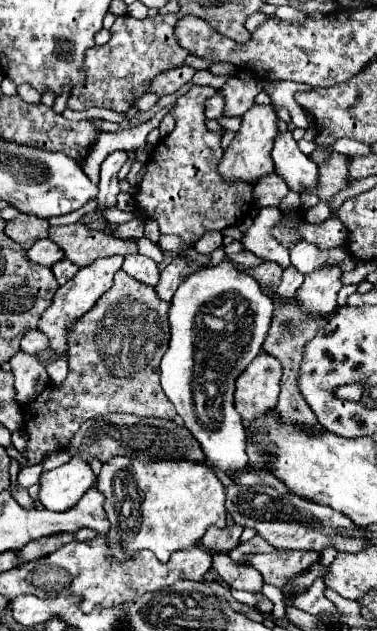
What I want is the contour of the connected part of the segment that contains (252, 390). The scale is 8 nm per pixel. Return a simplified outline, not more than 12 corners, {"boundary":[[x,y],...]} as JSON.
{"boundary":[[266,352],[236,380],[244,424],[276,408],[280,360]]}

